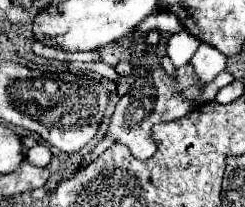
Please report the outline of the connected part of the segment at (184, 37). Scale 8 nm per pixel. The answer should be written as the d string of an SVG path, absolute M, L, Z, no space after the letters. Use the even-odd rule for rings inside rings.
M182 30L182 32L170 36L170 40L166 44L166 56L172 60L172 64L176 68L180 68L180 66L188 64L188 60L198 50L198 46L200 46L200 40L196 36L192 36L188 30Z

